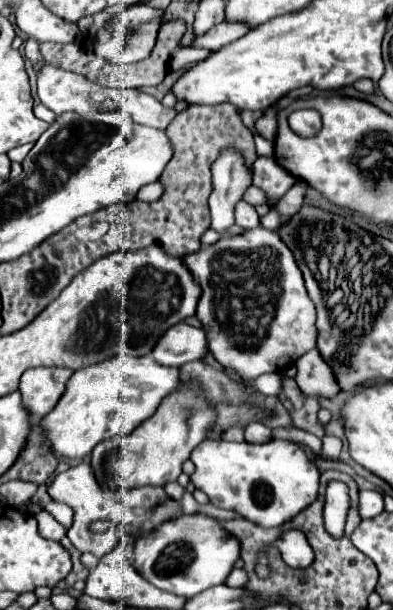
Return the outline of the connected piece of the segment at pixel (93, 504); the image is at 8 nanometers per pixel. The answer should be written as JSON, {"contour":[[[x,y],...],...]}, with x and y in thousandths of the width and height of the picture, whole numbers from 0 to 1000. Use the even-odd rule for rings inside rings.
{"contour":[[[206,759],[191,762],[181,769],[170,769],[165,775],[150,775],[135,792],[125,795],[125,811],[135,821],[155,821],[170,825],[186,834],[186,861],[170,870],[170,880],[181,884],[181,890],[206,903],[226,903],[247,913],[262,913],[267,907],[277,907],[277,900],[288,900],[303,887],[303,874],[364,874],[364,870],[389,870],[394,864],[405,864],[430,844],[440,844],[445,838],[461,838],[455,821],[440,821],[420,811],[415,802],[389,802],[389,798],[369,798],[369,802],[328,802],[318,808],[277,808],[272,802],[257,802],[257,795],[247,795],[247,789],[237,789],[237,775],[226,775],[226,759]],[[252,851],[277,851],[293,854],[298,864],[288,870],[272,874],[232,874],[221,867],[226,857],[252,854]]]}

